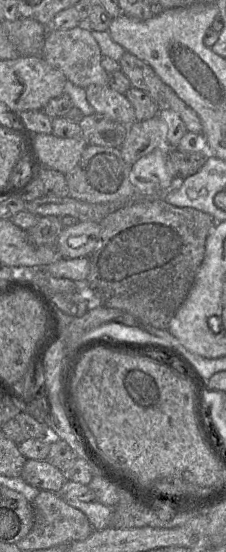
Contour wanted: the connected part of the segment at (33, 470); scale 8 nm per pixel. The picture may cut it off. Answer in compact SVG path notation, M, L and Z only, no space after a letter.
M28 459L24 464L21 478L40 491L59 492L65 484L64 473L47 461Z

